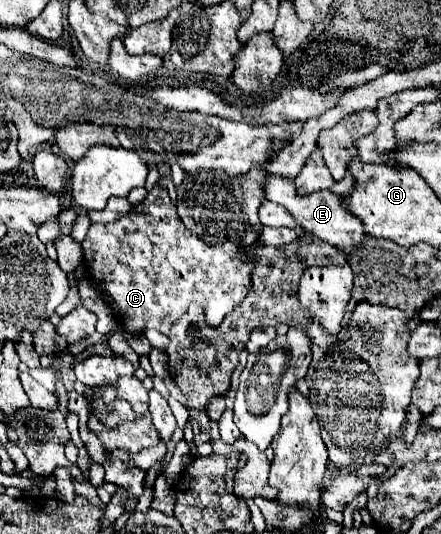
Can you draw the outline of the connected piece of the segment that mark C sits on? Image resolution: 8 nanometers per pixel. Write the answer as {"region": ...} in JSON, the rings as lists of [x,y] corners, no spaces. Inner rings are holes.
{"region":[[[155,183],[147,197],[129,211],[127,219],[107,225],[91,223],[81,247],[91,281],[113,299],[115,305],[111,307],[117,315],[121,315],[123,321],[129,321],[123,323],[123,329],[127,329],[129,333],[157,329],[163,335],[167,335],[169,327],[181,315],[187,313],[187,305],[193,301],[205,307],[209,325],[217,327],[223,321],[223,317],[243,301],[247,289],[251,287],[251,265],[249,261],[239,259],[245,247],[235,247],[233,243],[209,245],[195,237],[191,231],[187,231],[175,211],[175,205],[169,199],[169,193],[161,183]]]}

